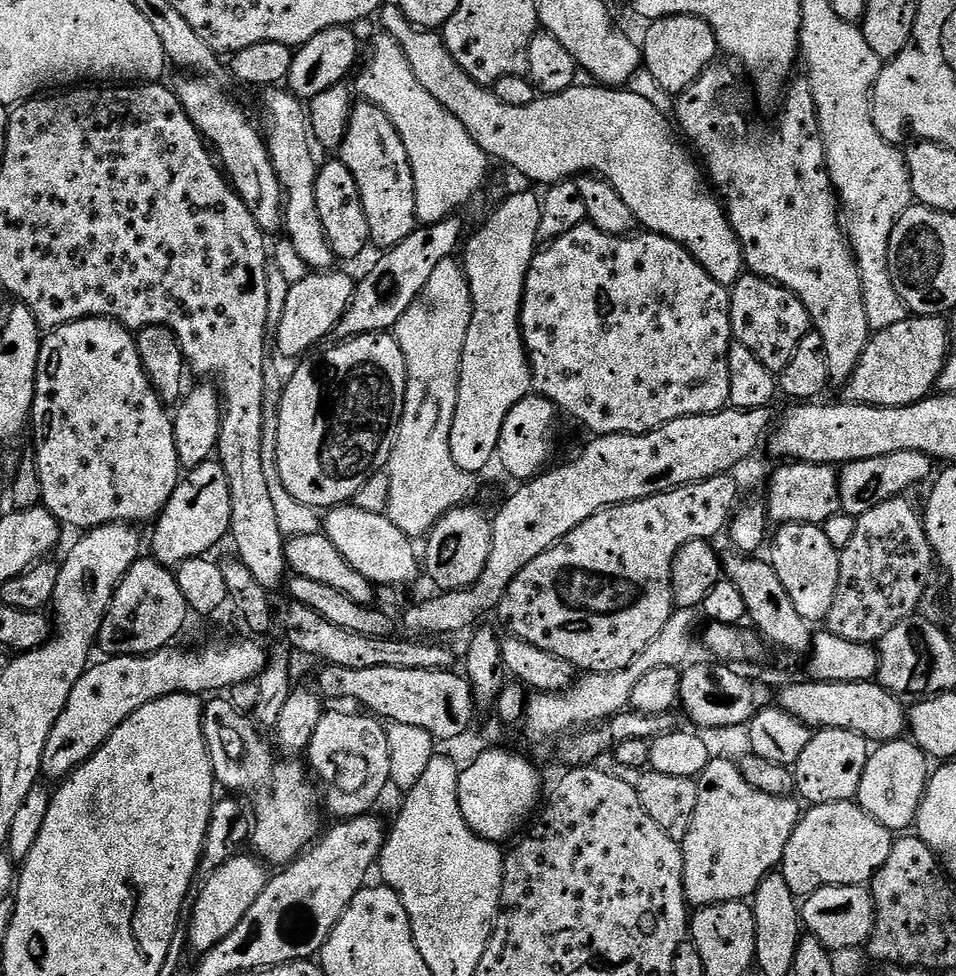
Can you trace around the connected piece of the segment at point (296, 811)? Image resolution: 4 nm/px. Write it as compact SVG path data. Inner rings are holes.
M212 698L209 700L212 701L207 701L204 704L202 730L204 731L204 741L210 754L212 769L216 775L216 783L221 789L229 788L230 791L237 792L237 794L232 793L237 797L245 796L245 798L240 798L243 798L250 805L250 815L252 817L250 844L251 847L256 847L254 849L255 855L269 865L287 866L321 835L321 793L318 791L317 785L314 783L313 777L310 775L303 759L284 758L288 760L276 760L277 749L274 747L273 741L269 737L269 741L264 737L267 735L261 731L251 715L239 712L233 706L231 699Z

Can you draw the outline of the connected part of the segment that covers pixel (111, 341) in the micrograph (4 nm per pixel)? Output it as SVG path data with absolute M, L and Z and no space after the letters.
M91 316L89 320L75 320L69 324L62 325L61 328L51 329L43 337L40 345L40 353L38 354L38 370L36 371L36 393L34 394L34 402L32 403L32 419L30 421L30 436L32 432L32 440L34 451L36 454L36 465L38 466L38 478L42 482L42 504L48 509L50 514L54 514L54 518L59 520L61 525L72 528L80 528L79 530L87 530L90 528L97 528L103 524L131 524L133 526L139 525L139 520L155 521L163 512L165 506L168 505L168 497L170 495L170 486L175 486L180 483L182 479L182 469L180 466L180 459L178 458L178 450L176 449L176 439L174 438L174 426L172 425L173 417L170 415L169 409L158 398L158 394L154 390L154 386L150 386L146 370L142 366L142 358L138 354L138 346L136 345L135 335L124 325L117 322L117 320L110 320L102 316Z

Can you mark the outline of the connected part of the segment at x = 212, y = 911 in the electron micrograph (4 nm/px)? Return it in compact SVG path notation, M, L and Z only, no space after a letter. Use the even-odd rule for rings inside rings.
M244 855L232 856L221 868L214 869L205 879L208 881L201 886L200 893L199 888L195 893L194 903L191 905L192 917L189 920L187 917L186 920L188 943L193 953L209 952L214 945L222 942L222 938L234 934L234 926L238 926L238 922L246 918L246 910L250 910L250 906L258 902L258 894L262 894L262 890L268 884L269 869L255 855Z

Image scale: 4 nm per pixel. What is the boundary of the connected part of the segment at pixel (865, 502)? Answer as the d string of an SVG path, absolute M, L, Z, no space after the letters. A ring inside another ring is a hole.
M902 452L886 454L885 457L862 458L839 469L840 511L848 516L858 517L866 510L874 510L882 502L894 496L904 496L907 488L920 484L928 475L933 475L933 461L924 453ZM932 472L932 473L931 473Z

